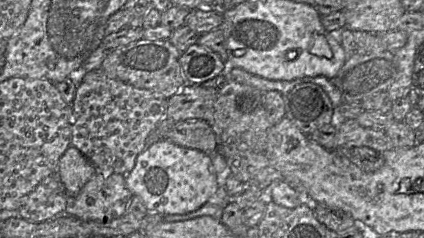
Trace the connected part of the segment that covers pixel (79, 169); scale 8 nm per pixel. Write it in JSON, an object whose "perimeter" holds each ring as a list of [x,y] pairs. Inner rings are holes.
{"perimeter":[[[72,145],[59,159],[56,170],[56,174],[70,199],[79,194],[95,172],[95,166]]]}

